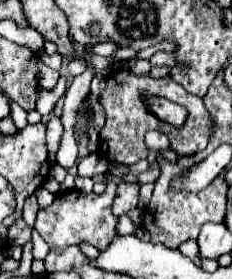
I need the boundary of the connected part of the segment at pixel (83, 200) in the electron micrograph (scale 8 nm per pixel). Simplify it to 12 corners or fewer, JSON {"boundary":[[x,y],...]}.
{"boundary":[[117,185],[66,191],[38,211],[50,247],[106,249],[116,233]]}

